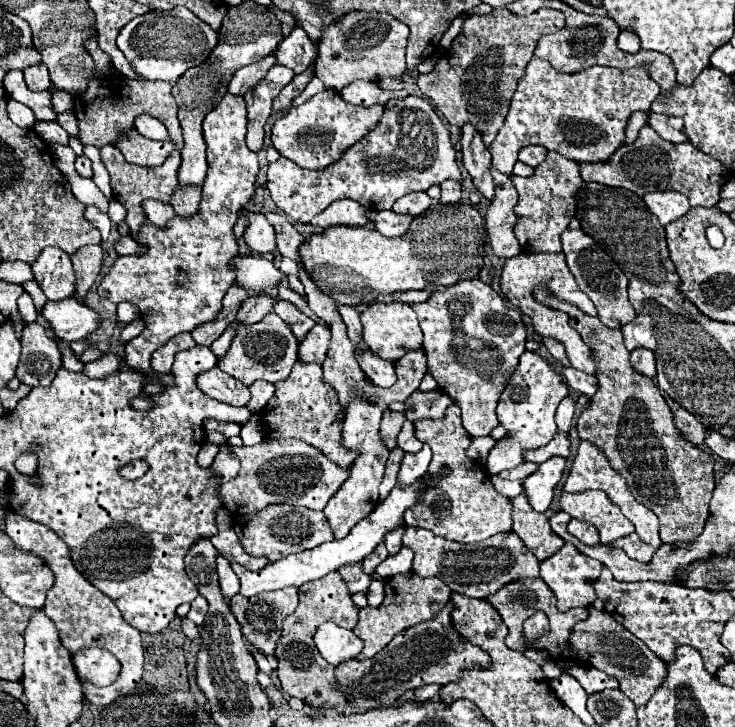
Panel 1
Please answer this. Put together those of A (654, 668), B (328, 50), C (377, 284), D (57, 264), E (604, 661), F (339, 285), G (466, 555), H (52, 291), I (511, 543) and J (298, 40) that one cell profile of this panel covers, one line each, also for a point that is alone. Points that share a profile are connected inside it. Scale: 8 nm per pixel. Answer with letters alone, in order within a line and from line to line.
A E
B
C F
D H
G I
J

